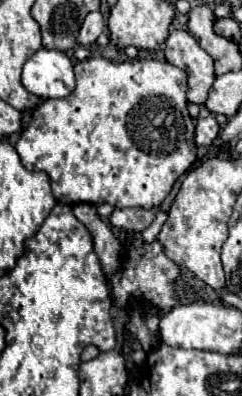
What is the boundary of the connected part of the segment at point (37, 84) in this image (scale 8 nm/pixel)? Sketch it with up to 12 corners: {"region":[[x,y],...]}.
{"region":[[41,48],[21,82],[41,100],[65,98],[75,84],[65,52]]}

